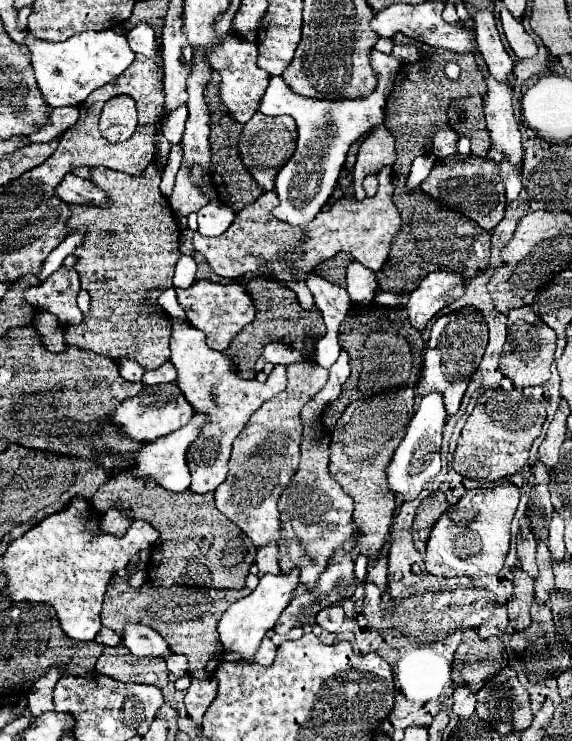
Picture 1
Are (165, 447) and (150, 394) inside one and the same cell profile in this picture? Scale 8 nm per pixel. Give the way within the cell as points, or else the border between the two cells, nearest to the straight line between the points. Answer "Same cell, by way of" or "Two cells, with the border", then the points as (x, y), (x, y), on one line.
Two cells, with the border (146, 442), (153, 442), (155, 439), (163, 437), (163, 435), (168, 435), (173, 433), (173, 431), (178, 431), (181, 427), (185, 427), (196, 412)

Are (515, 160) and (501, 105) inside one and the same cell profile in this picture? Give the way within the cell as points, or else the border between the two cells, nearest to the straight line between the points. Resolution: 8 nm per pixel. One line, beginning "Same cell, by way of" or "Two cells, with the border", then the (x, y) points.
Same cell, by way of (505, 133)

